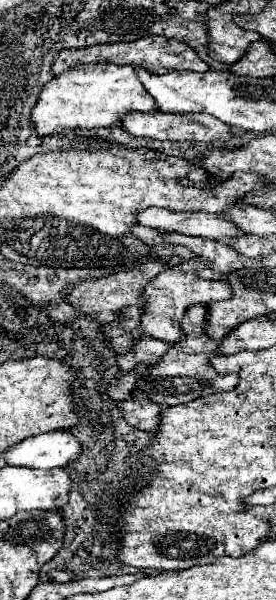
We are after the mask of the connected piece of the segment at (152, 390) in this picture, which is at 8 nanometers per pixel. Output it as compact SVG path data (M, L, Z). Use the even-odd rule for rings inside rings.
M194 305L188 309L188 313L182 319L182 331L186 335L184 341L174 343L170 353L166 353L150 371L150 375L144 375L138 381L138 389L142 389L152 401L160 403L160 405L184 405L190 403L198 397L216 393L216 391L234 391L234 387L238 387L240 377L236 373L216 373L216 369L212 369L210 365L210 357L218 355L218 345L220 341L214 341L206 335L206 323L208 323L208 307L206 305Z

